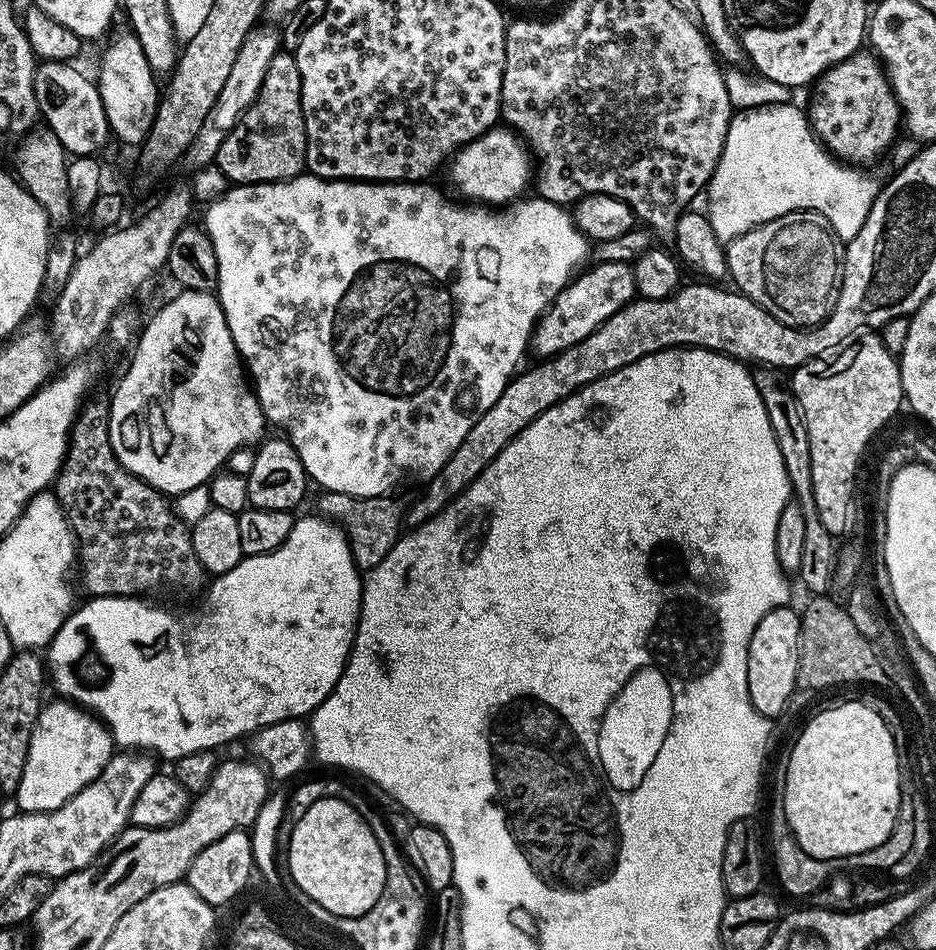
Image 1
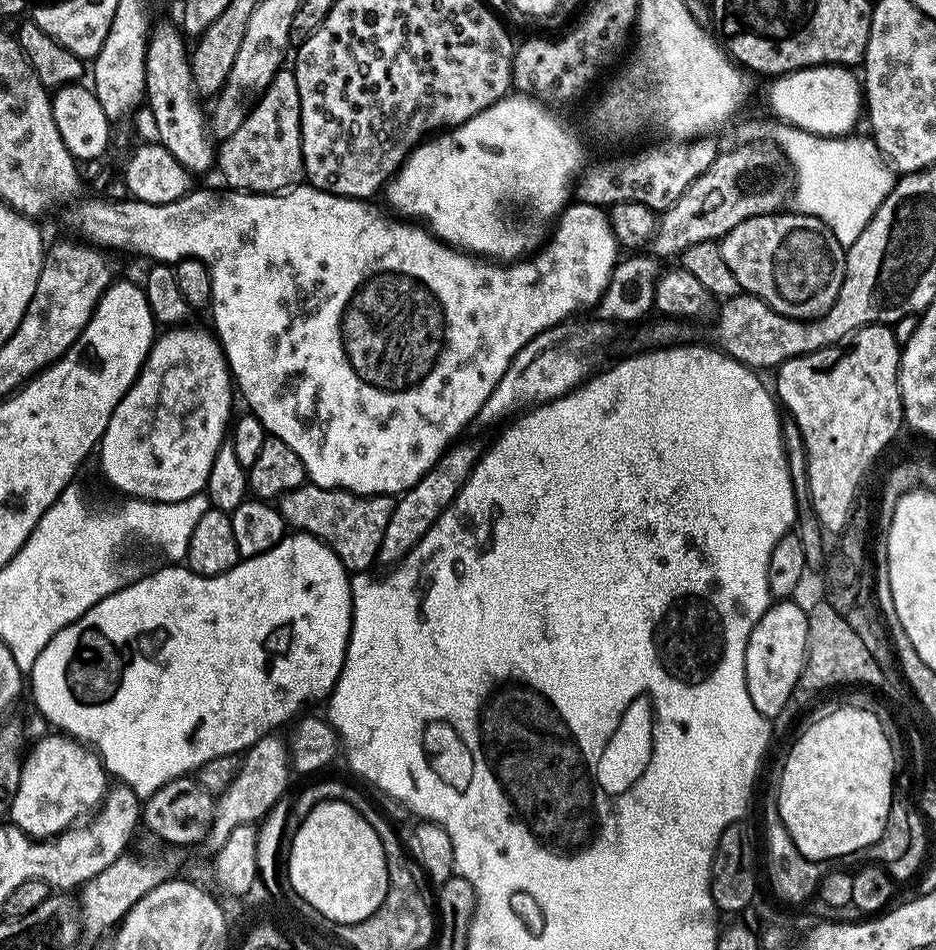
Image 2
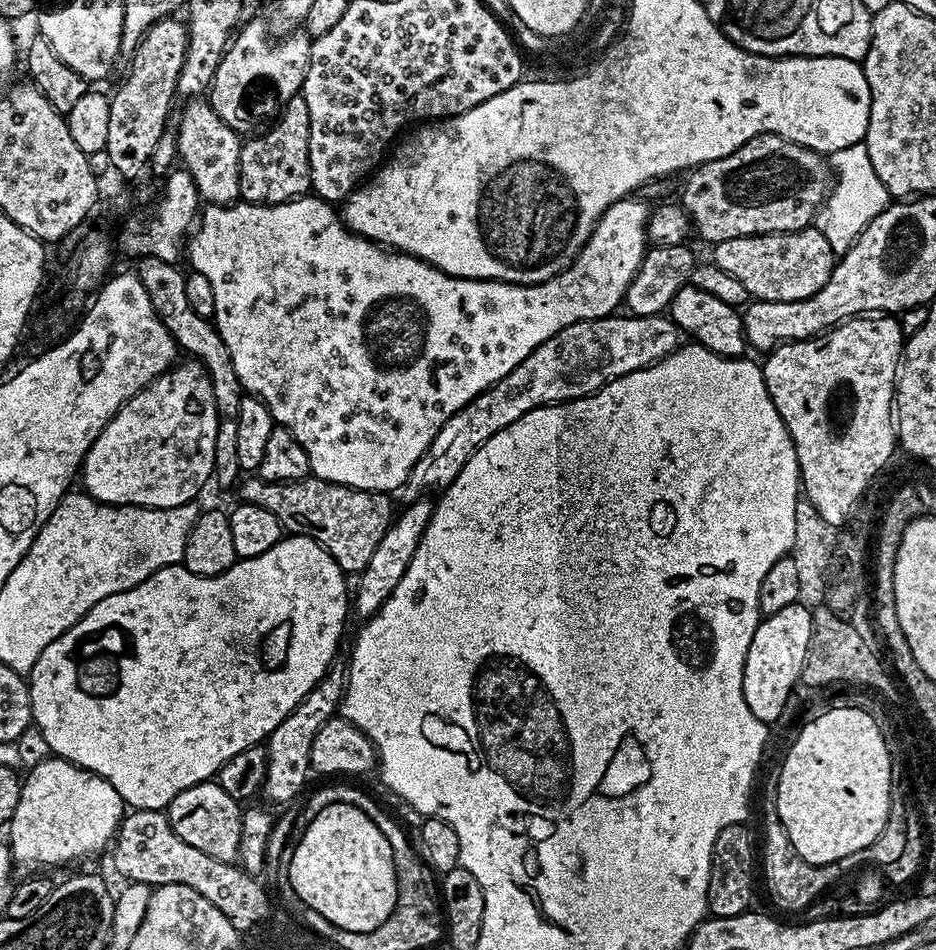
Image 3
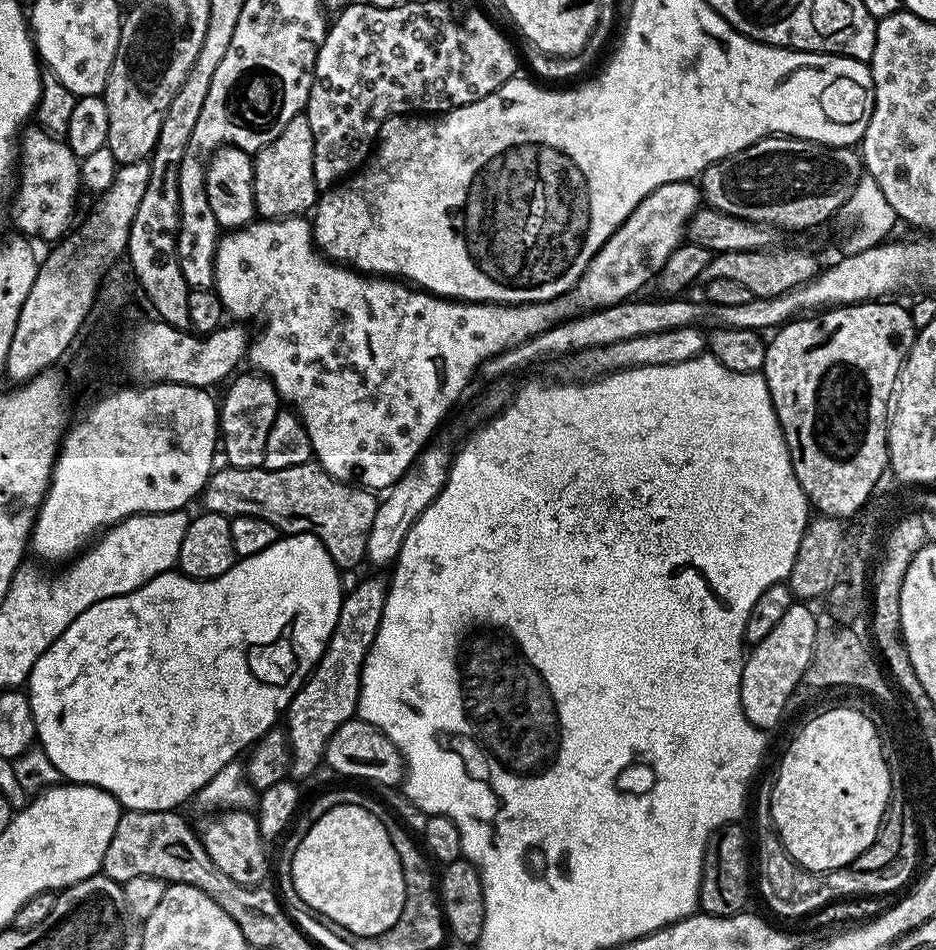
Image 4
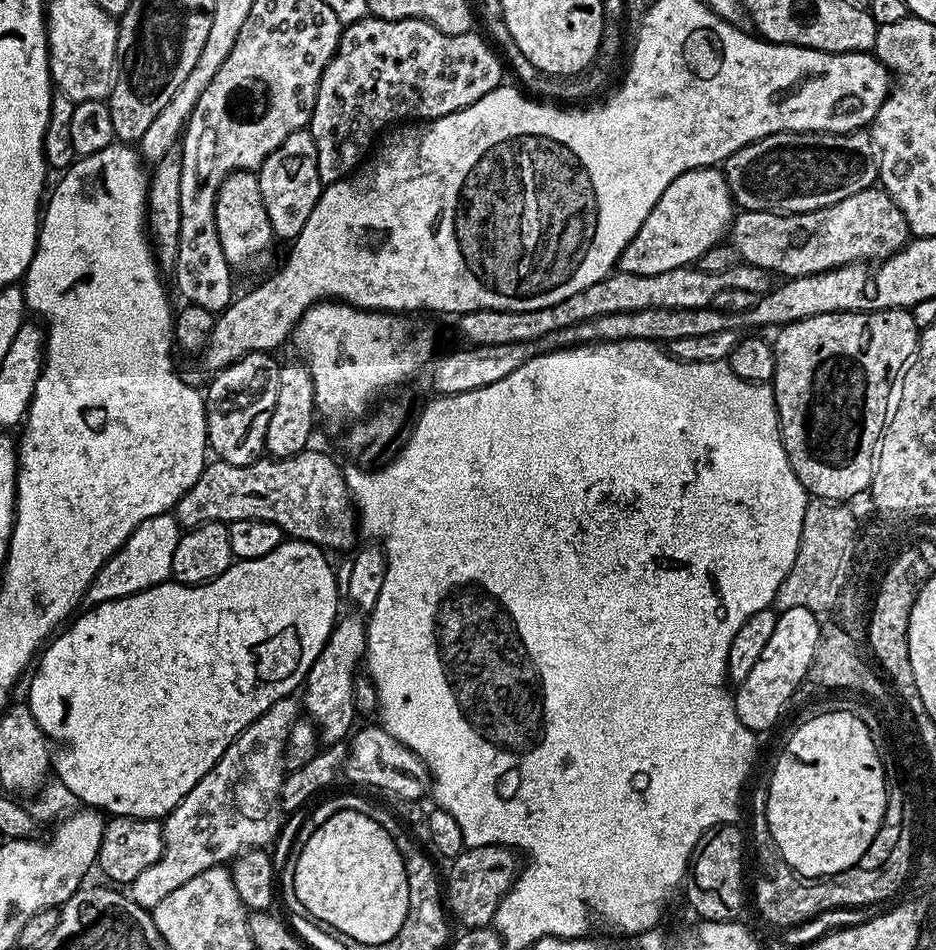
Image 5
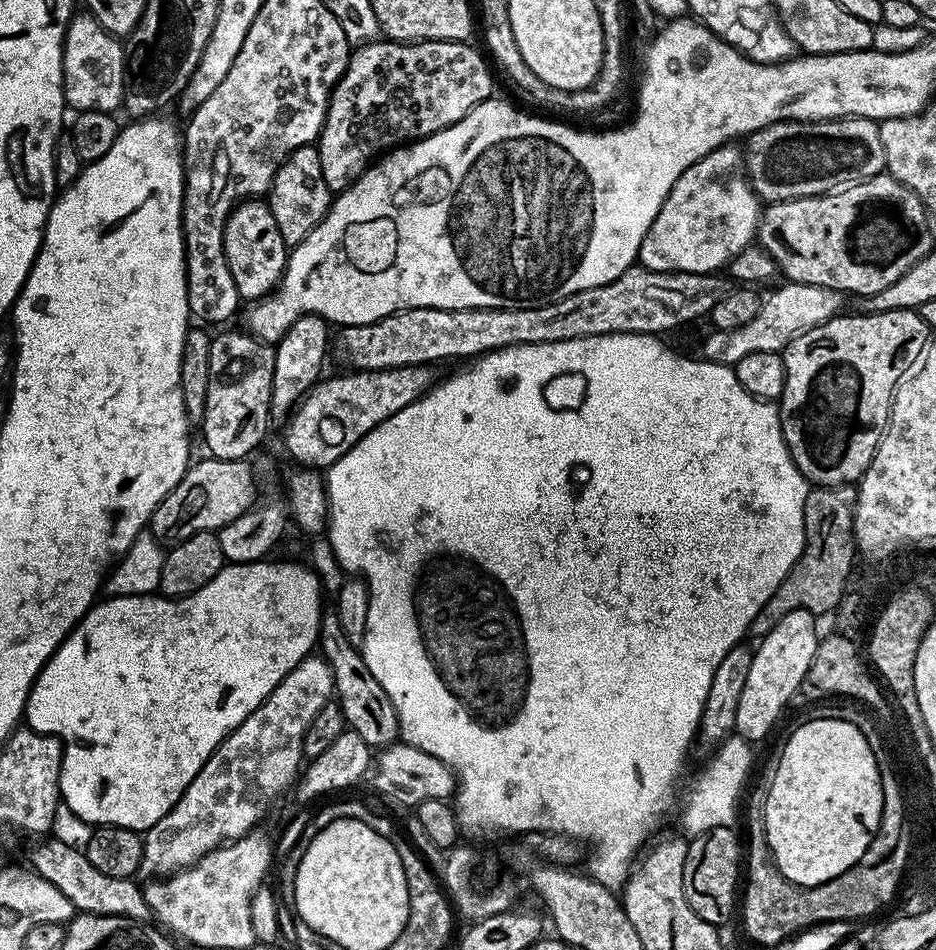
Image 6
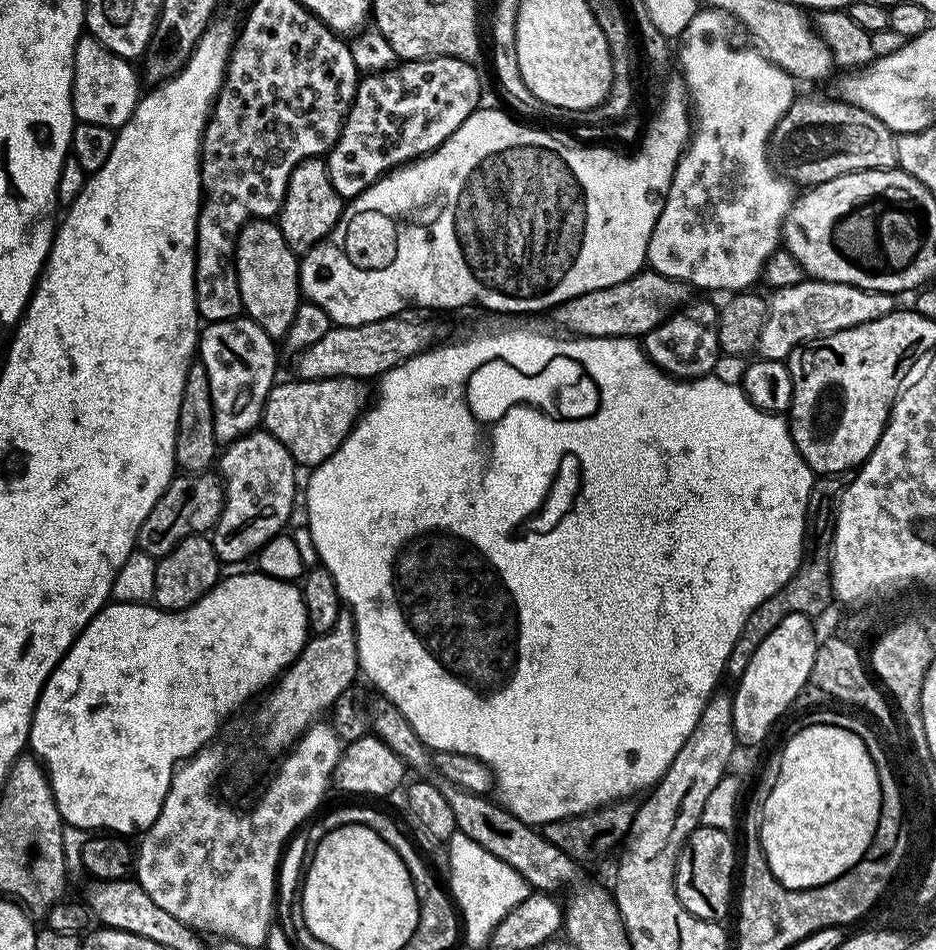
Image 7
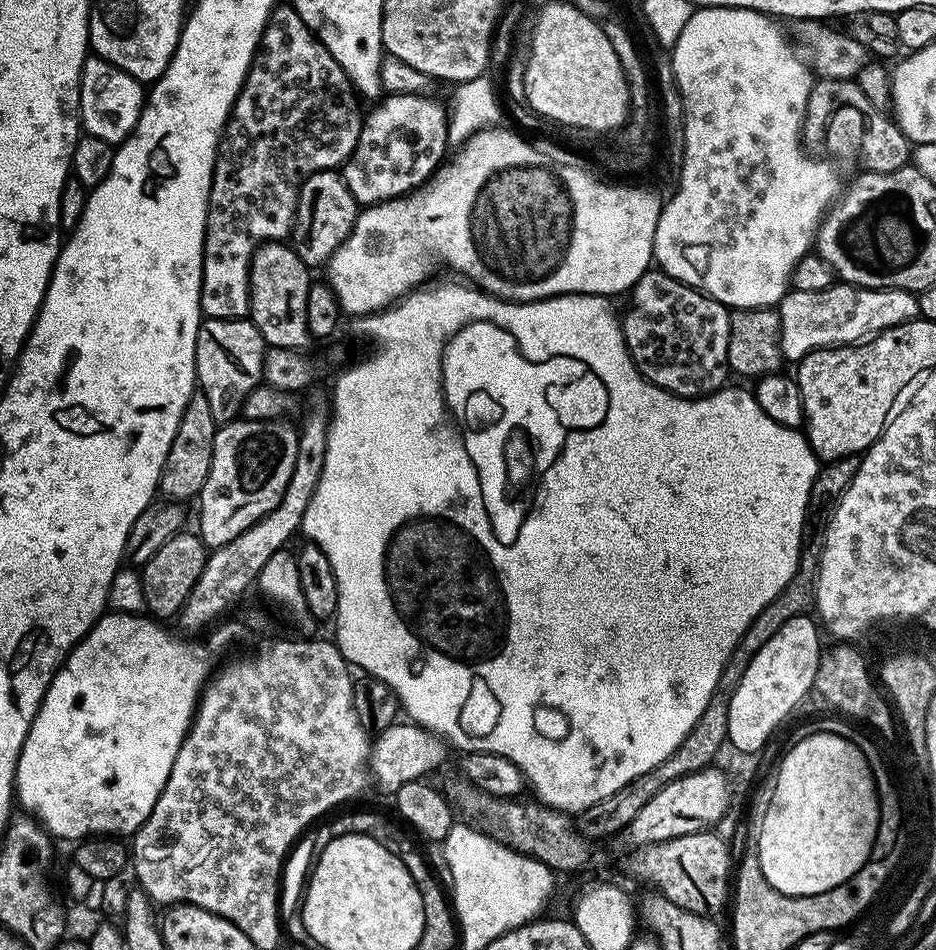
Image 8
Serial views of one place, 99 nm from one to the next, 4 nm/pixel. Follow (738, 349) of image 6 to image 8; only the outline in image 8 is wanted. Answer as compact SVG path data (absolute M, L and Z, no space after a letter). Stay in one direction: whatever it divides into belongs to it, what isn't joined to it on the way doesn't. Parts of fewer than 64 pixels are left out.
M834 282L826 290L817 292L789 290L780 299L778 311L780 355L791 362L799 362L816 348L859 344L877 332L920 316L917 293L901 288L862 288L847 282Z

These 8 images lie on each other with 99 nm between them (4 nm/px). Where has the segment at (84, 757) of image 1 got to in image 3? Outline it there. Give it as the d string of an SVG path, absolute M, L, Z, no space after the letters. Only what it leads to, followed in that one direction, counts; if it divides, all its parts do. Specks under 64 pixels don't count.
M47 758L27 769L23 777L18 810L14 810L14 818L6 825L6 843L11 848L13 861L17 865L25 864L28 870L39 869L36 868L39 864L68 864L71 860L92 856L103 848L105 851L125 815L126 805L123 798L118 794L118 790L114 790L114 786L110 786L106 778L89 772L87 768L79 768L69 760Z

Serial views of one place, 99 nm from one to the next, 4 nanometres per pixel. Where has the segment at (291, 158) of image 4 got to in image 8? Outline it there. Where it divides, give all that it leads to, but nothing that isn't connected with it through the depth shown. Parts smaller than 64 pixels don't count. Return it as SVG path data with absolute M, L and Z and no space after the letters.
M339 171L311 172L305 176L300 186L296 217L290 233L290 247L302 258L309 269L327 265L328 260L346 242L350 230L356 221L358 205L354 194L350 194L350 186L346 186L343 175Z

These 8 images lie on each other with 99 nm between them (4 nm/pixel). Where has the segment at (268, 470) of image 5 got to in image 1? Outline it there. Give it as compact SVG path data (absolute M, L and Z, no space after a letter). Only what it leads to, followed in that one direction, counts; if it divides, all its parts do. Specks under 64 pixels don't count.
M321 491L319 515L325 520L339 522L346 529L348 545L357 568L370 570L378 566L390 554L390 550L402 535L406 524L405 501L395 500L395 495L351 496L341 492Z

